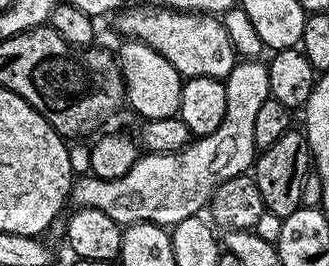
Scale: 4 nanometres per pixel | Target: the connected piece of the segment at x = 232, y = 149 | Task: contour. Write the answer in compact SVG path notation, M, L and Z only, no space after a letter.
M262 60L235 61L230 75L224 80L228 92L228 108L224 108L224 120L216 132L195 137L189 146L174 150L171 154L143 153L124 176L119 178L96 178L82 176L73 183L69 201L75 207L98 208L108 212L112 220L129 224L132 222L151 222L157 226L173 228L180 220L188 220L193 214L201 215L204 207L213 199L214 189L236 176L247 173L253 167L256 157L254 137L256 136L256 112L260 104L270 98L266 62Z

